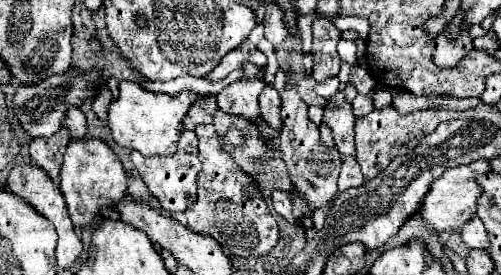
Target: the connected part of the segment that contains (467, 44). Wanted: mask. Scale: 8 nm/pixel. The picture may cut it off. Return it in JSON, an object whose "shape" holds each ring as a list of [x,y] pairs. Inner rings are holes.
{"shape":[[[461,32],[459,38],[447,40],[445,36],[439,36],[435,40],[435,52],[433,52],[433,62],[437,68],[453,68],[461,62],[461,58],[469,56],[473,50],[473,42],[469,38],[469,32]]]}

